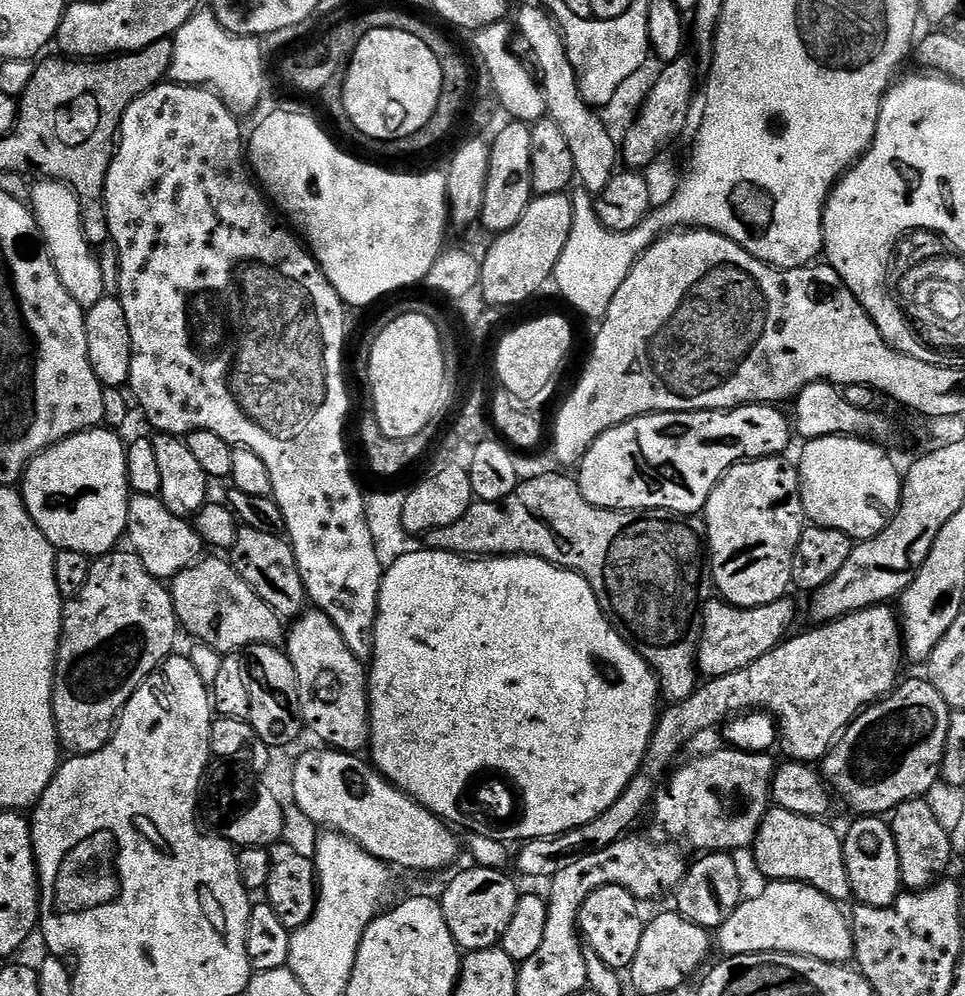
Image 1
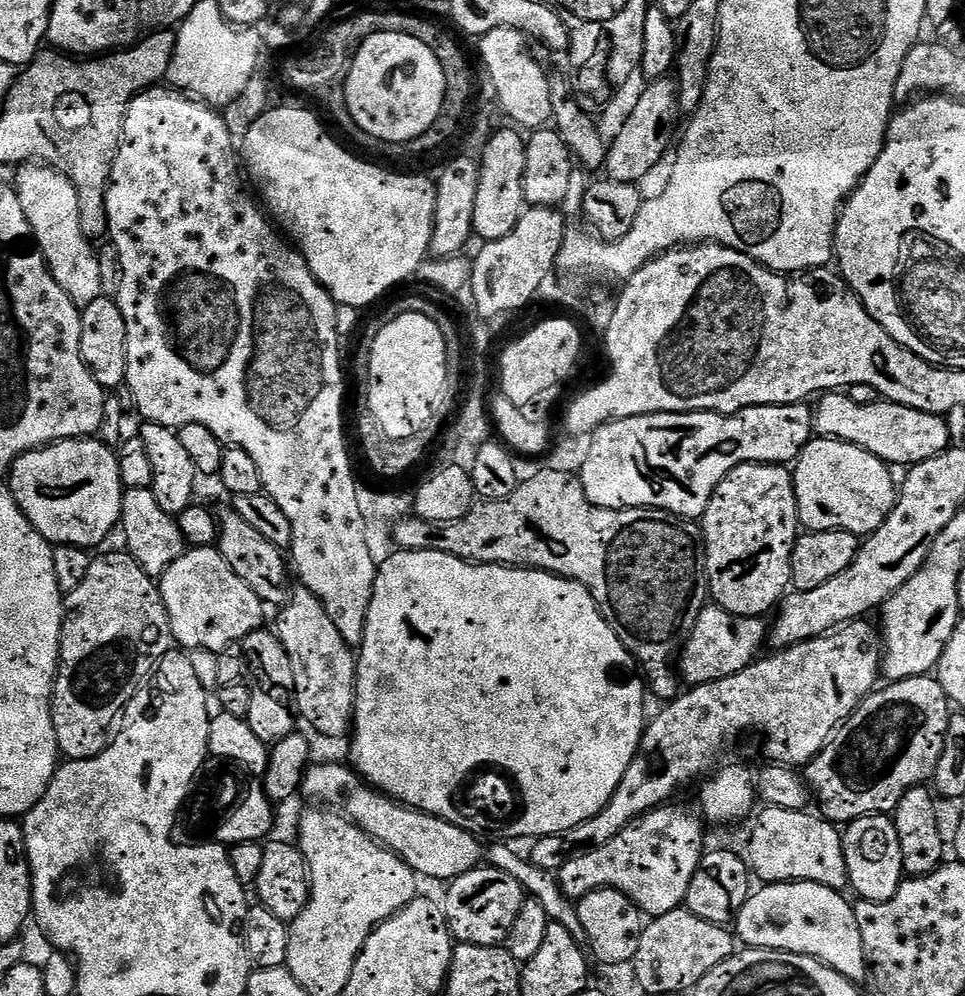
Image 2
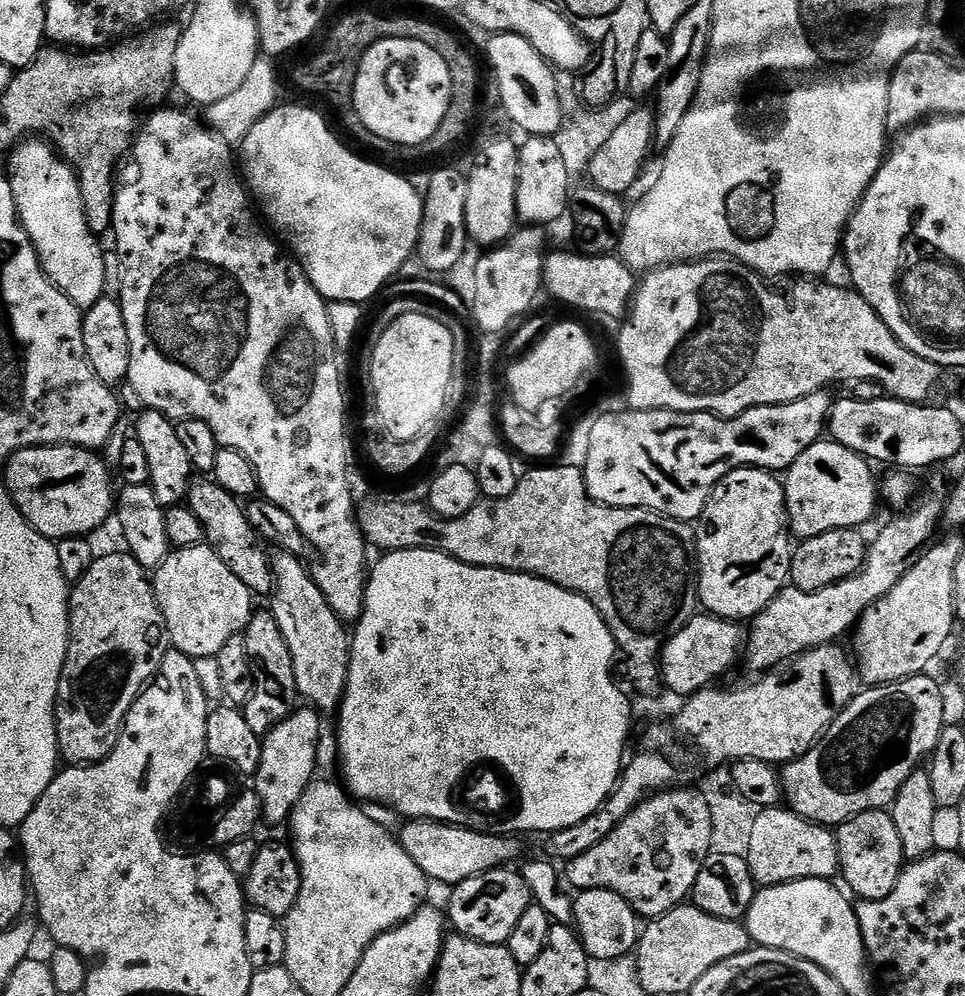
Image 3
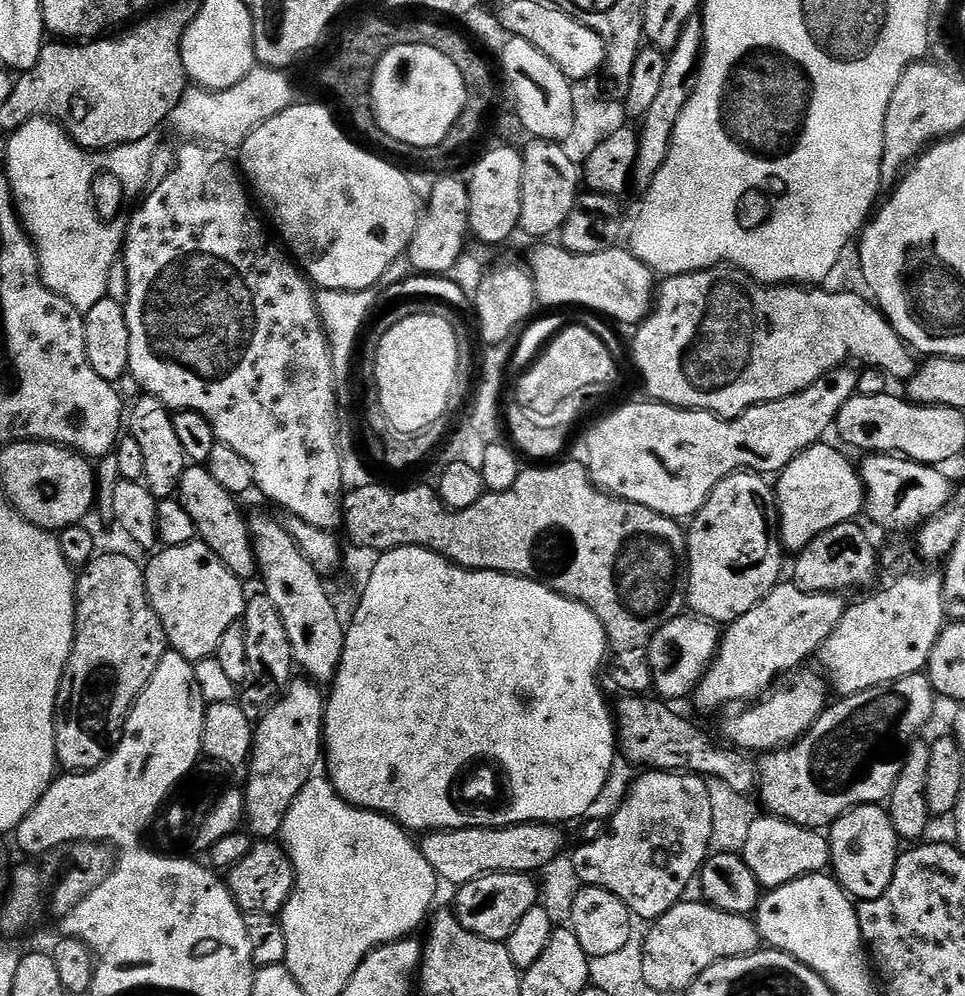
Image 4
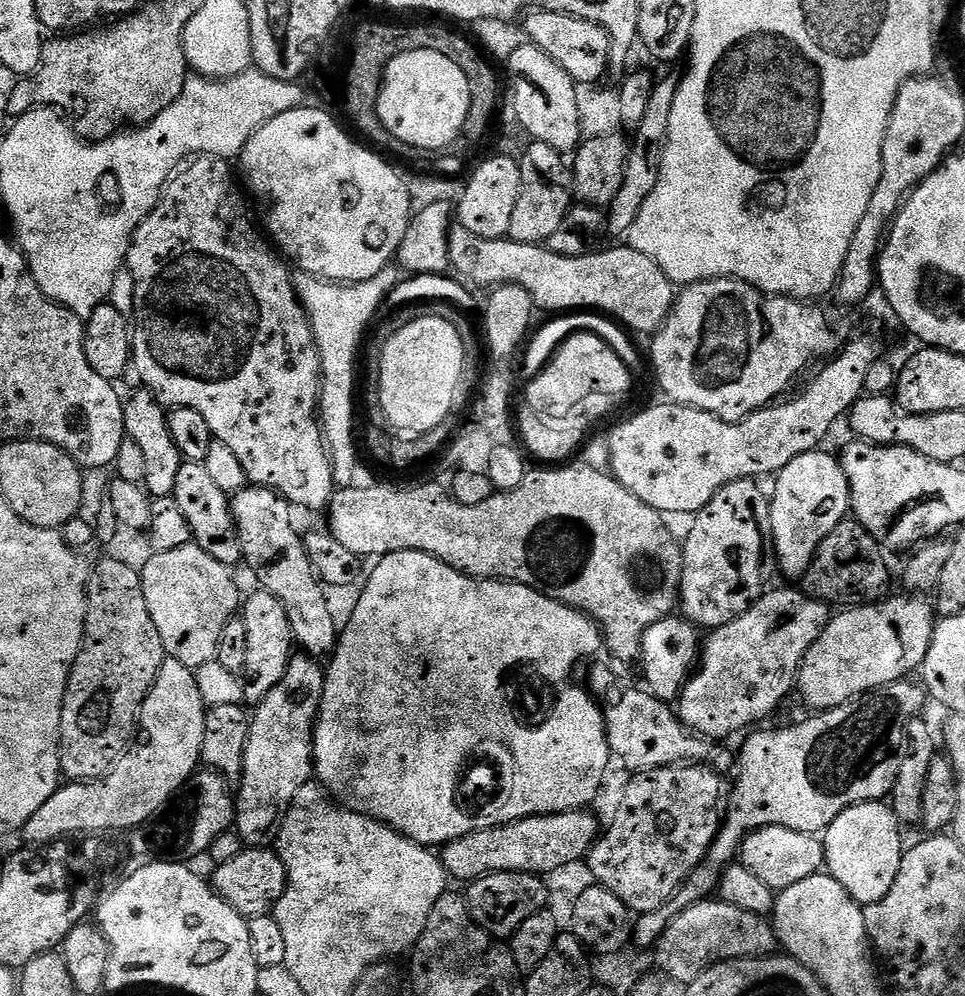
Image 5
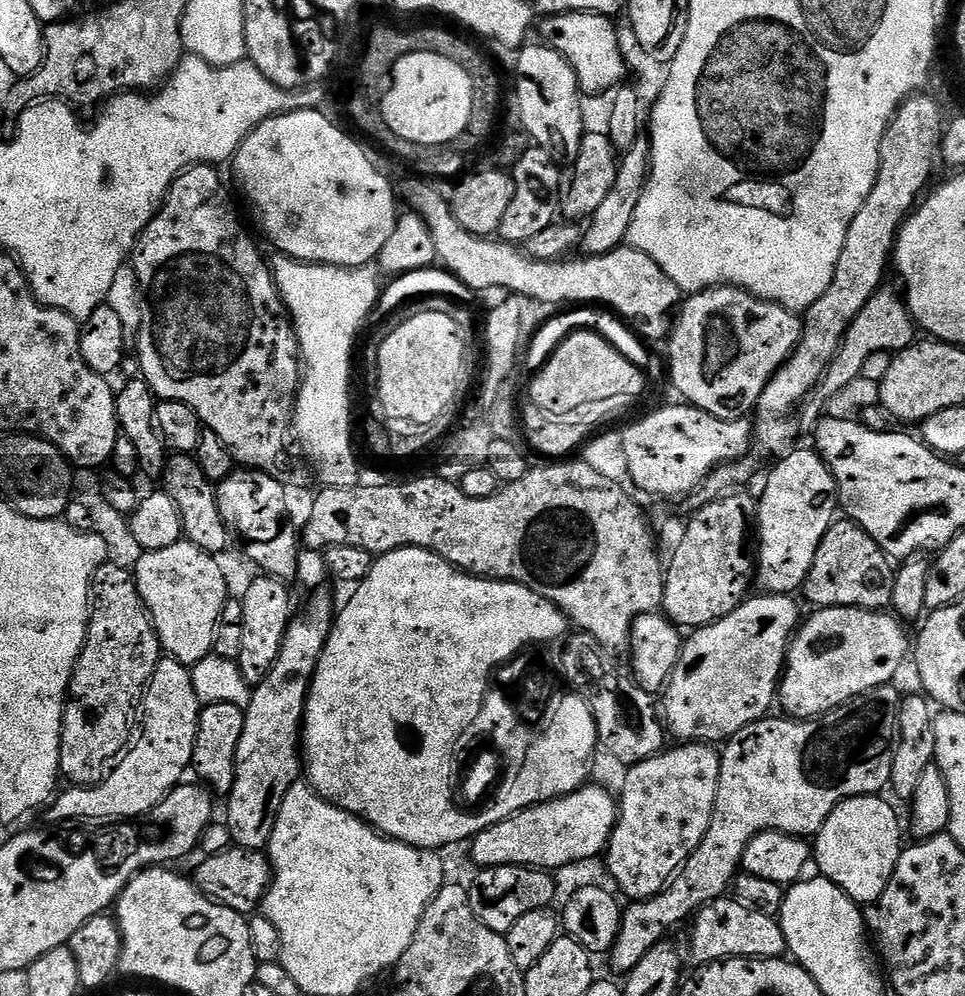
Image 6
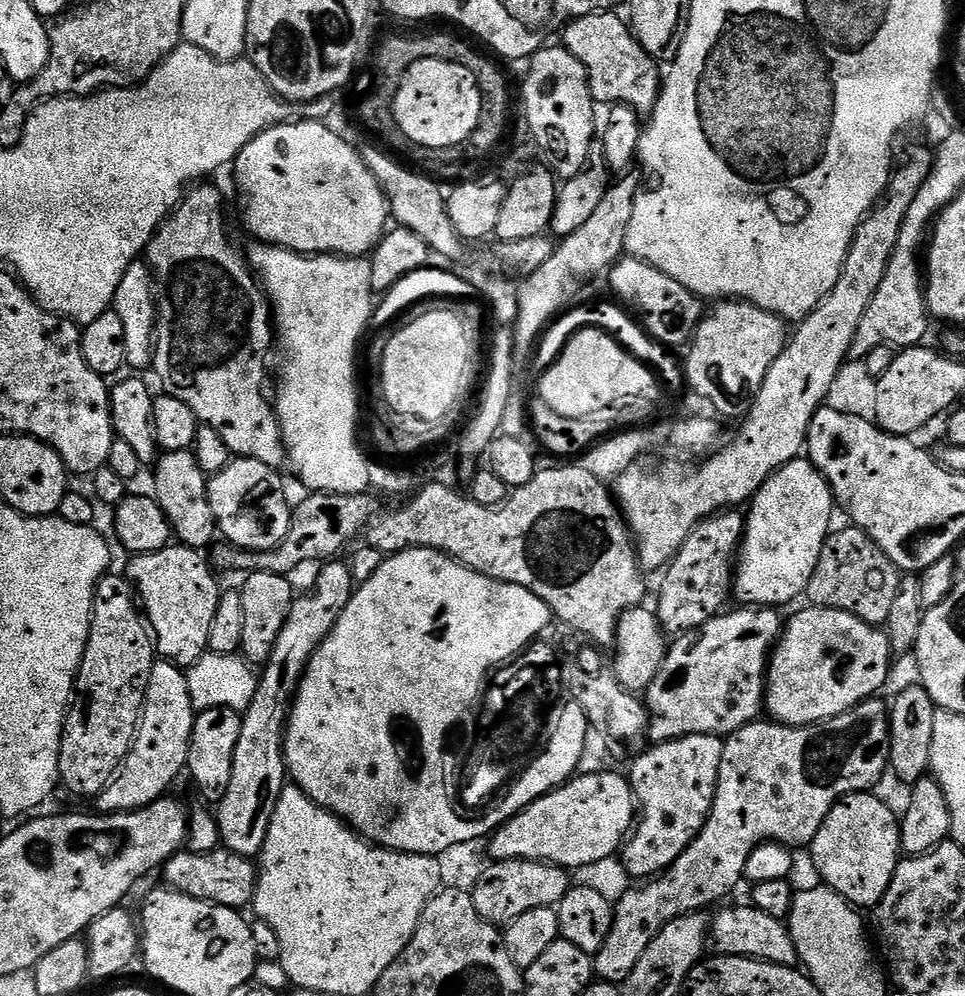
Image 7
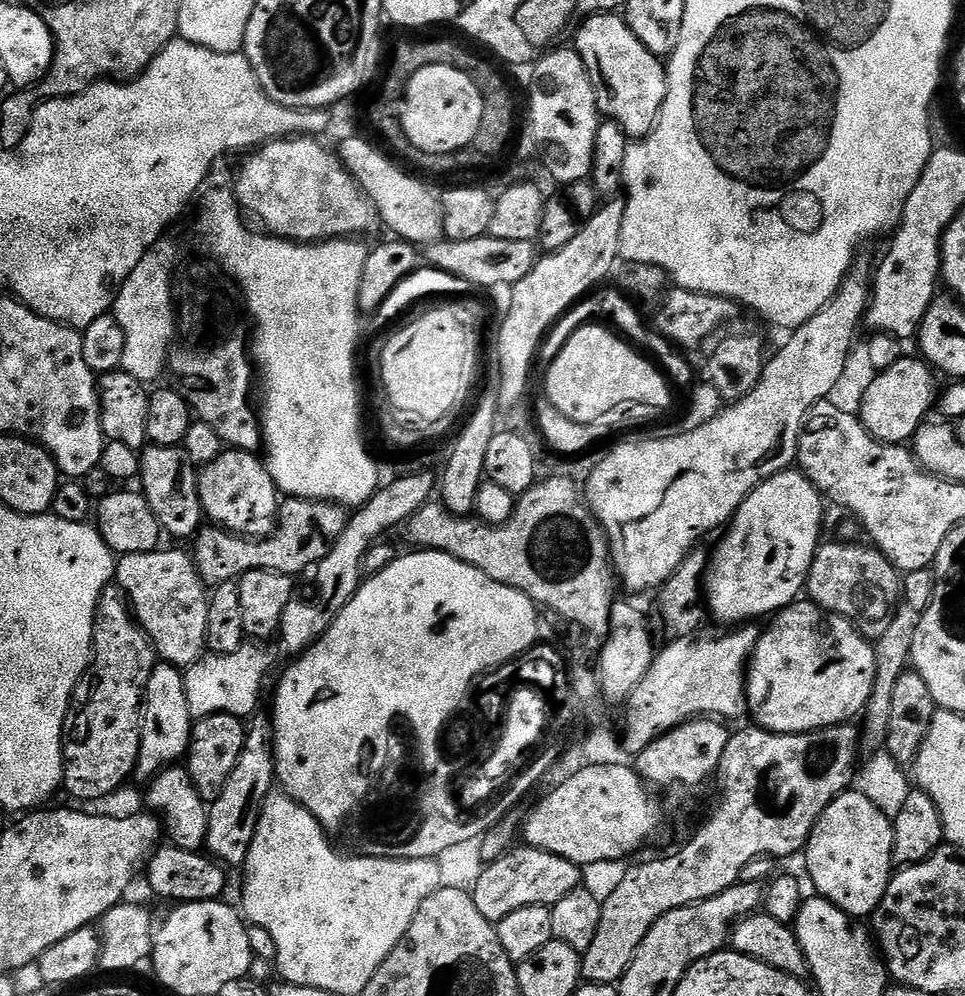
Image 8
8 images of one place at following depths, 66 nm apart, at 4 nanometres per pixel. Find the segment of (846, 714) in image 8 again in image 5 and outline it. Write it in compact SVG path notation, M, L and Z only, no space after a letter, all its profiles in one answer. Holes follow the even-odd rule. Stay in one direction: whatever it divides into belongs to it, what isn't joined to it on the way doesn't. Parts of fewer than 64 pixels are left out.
M903 594L889 595L875 602L860 602L848 606L845 612L840 612L829 619L828 625L820 632L820 636L812 643L800 663L798 677L798 692L812 710L833 708L863 692L874 690L878 686L886 686L895 680L905 679L909 674L921 667L926 658L926 650L930 648L932 630L934 627L934 608L927 599L919 595Z

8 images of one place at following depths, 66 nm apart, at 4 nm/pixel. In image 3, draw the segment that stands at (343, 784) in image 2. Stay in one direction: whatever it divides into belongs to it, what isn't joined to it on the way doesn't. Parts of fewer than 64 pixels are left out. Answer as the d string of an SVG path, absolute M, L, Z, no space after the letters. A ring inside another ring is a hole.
M413 820L405 823L405 828L398 832L400 845L418 862L418 870L422 870L429 881L447 886L461 884L466 878L474 878L483 872L511 865L512 859L519 854L520 848L515 839L506 836L492 836L489 832L475 832L469 828L460 828L457 824L438 824L434 820Z

